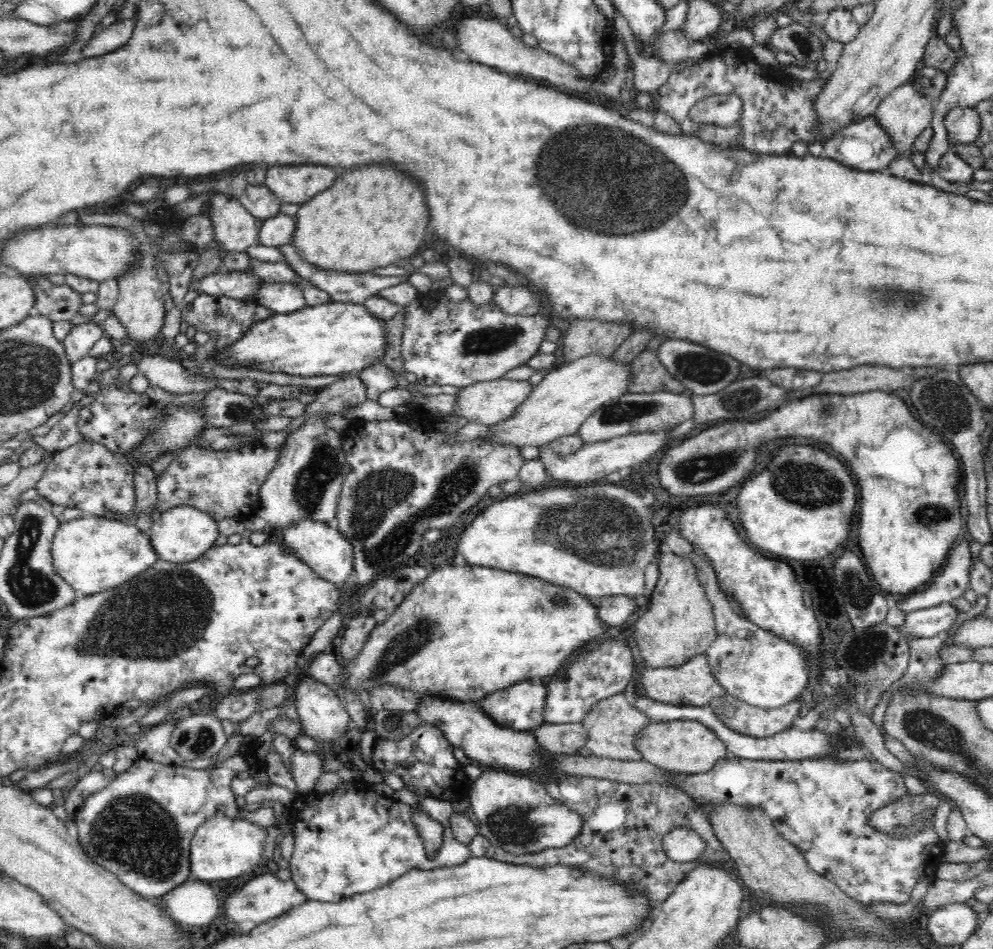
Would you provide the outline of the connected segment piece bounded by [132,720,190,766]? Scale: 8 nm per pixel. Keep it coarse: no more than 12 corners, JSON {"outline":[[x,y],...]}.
{"outline":[[179,720],[162,721],[132,744],[139,756],[184,766],[171,745]]}

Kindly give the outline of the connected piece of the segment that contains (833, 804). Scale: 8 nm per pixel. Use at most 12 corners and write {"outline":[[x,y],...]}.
{"outline":[[748,760],[670,773],[760,807],[849,898],[906,904],[945,849],[868,816],[908,794],[879,761]]}

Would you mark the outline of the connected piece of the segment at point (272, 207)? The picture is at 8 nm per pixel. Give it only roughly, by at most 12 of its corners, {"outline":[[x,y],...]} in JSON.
{"outline":[[249,184],[239,202],[260,222],[282,206],[266,185]]}

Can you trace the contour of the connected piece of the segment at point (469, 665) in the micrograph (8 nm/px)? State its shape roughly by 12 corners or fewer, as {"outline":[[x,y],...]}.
{"outline":[[449,564],[340,683],[480,702],[596,640],[594,601]]}

